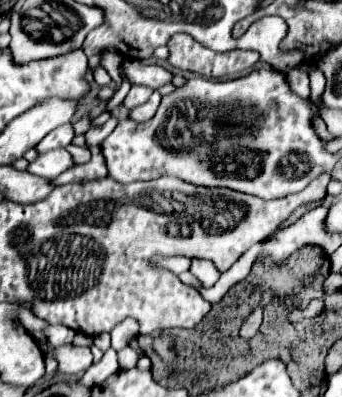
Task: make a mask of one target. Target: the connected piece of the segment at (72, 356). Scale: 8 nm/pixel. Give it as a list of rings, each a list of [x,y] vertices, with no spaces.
[[[75,345],[55,347],[55,357],[59,361],[59,371],[69,375],[83,373],[93,363],[93,355],[89,347],[75,347]]]

